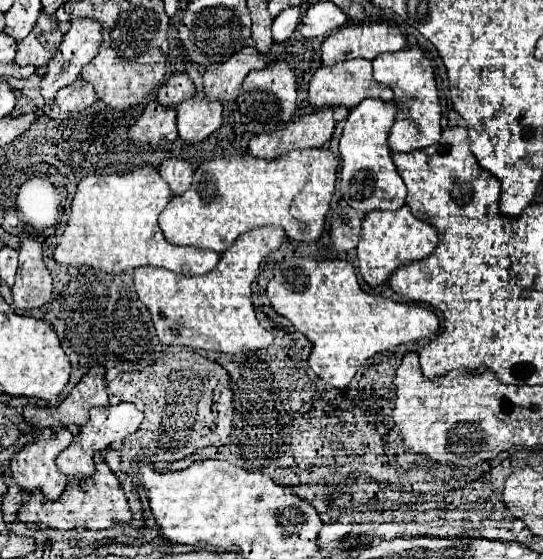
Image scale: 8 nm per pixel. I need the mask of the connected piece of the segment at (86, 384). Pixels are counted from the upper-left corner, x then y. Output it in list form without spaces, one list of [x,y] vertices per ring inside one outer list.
[[[94,366],[94,370],[90,370],[58,406],[26,406],[22,416],[28,424],[38,428],[66,428],[70,424],[84,426],[88,420],[88,412],[94,406],[108,406],[108,392],[104,386],[102,366]]]

